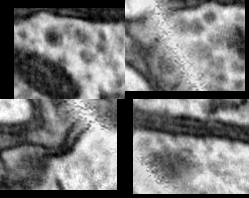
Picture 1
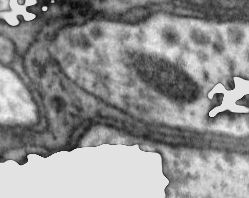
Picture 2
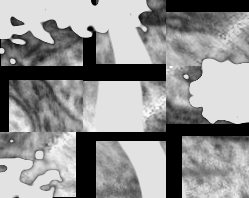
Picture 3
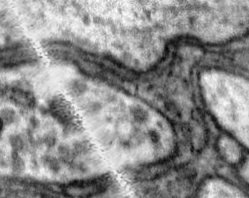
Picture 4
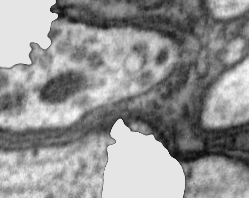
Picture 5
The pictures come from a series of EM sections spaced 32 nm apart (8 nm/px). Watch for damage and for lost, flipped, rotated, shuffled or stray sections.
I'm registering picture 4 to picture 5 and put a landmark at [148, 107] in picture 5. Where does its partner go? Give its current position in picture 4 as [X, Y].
[144, 85]

